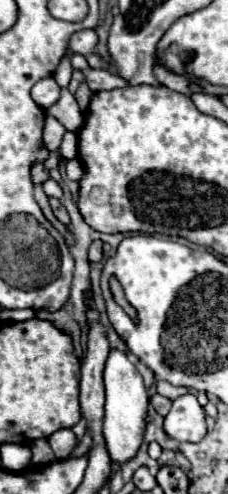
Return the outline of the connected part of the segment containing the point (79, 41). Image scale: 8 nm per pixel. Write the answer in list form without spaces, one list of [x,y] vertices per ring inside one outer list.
[[[94,30],[74,32],[74,36],[70,38],[70,52],[86,56],[86,54],[90,54],[96,48],[96,42],[98,42],[98,36],[96,36]]]

